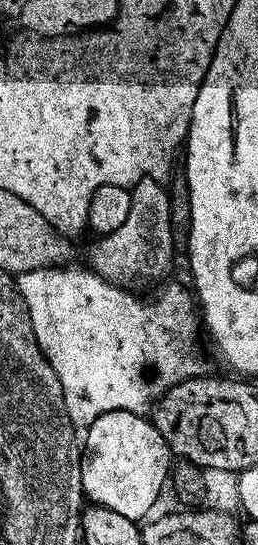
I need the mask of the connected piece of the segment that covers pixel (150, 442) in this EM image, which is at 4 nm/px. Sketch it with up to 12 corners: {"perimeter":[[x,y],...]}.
{"perimeter":[[126,409],[86,426],[80,477],[92,504],[132,521],[156,505],[173,456]]}

